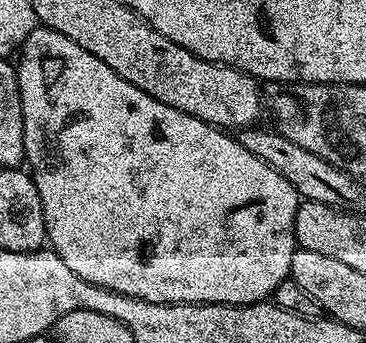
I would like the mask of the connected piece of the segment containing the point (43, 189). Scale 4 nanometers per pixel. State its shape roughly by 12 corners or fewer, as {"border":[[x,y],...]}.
{"border":[[35,26],[49,246],[149,303],[245,307],[296,188]]}

